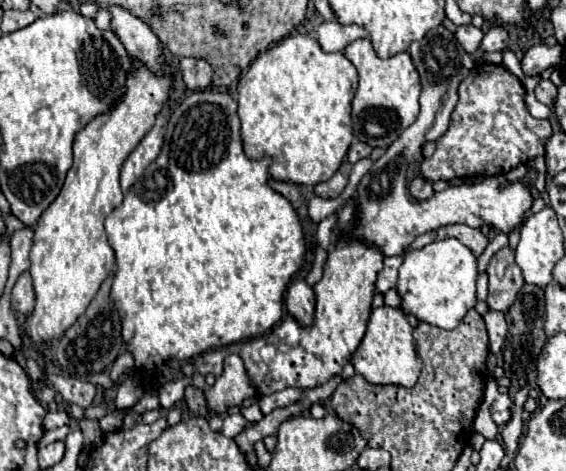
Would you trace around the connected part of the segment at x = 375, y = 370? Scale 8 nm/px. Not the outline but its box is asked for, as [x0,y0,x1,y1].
[351,306,423,388]

